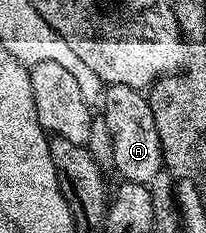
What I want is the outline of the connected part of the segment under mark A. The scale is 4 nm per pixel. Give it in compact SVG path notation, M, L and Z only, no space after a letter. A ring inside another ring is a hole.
M125 84L108 85L101 99L101 115L109 124L110 135L113 136L114 173L125 182L136 182L147 186L157 174L164 169L161 136L157 136L157 124L153 120L153 108L150 97L144 91L134 90Z

